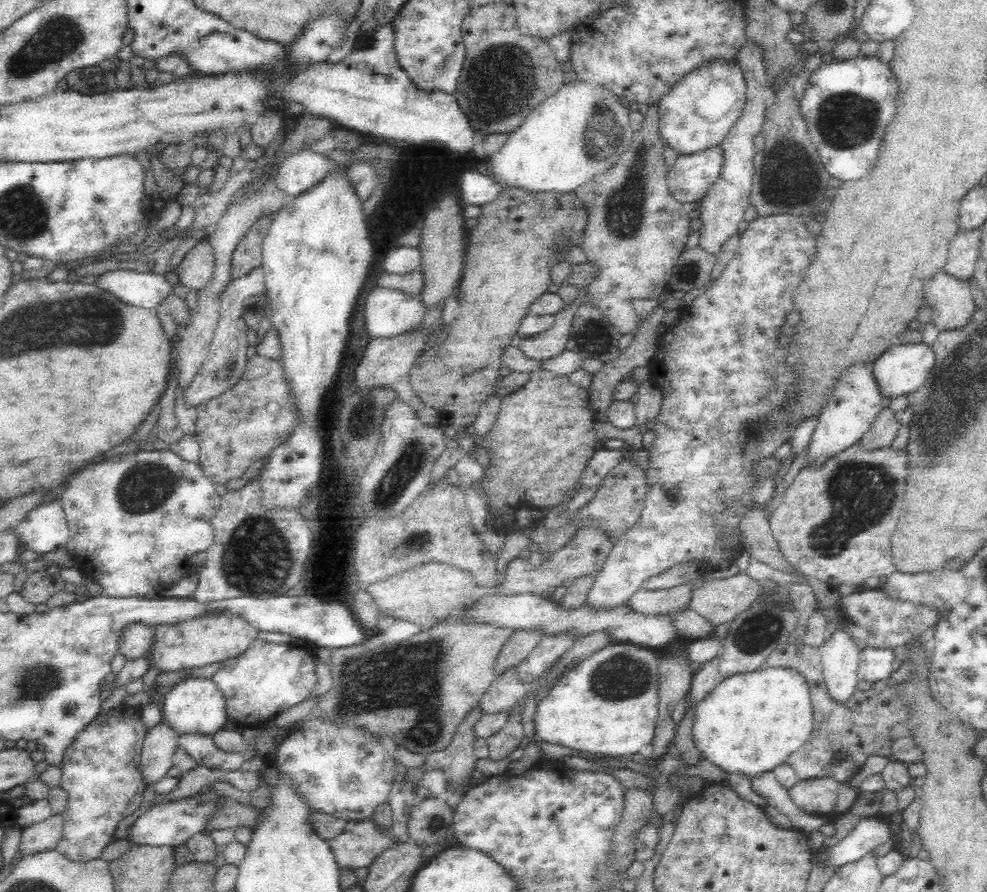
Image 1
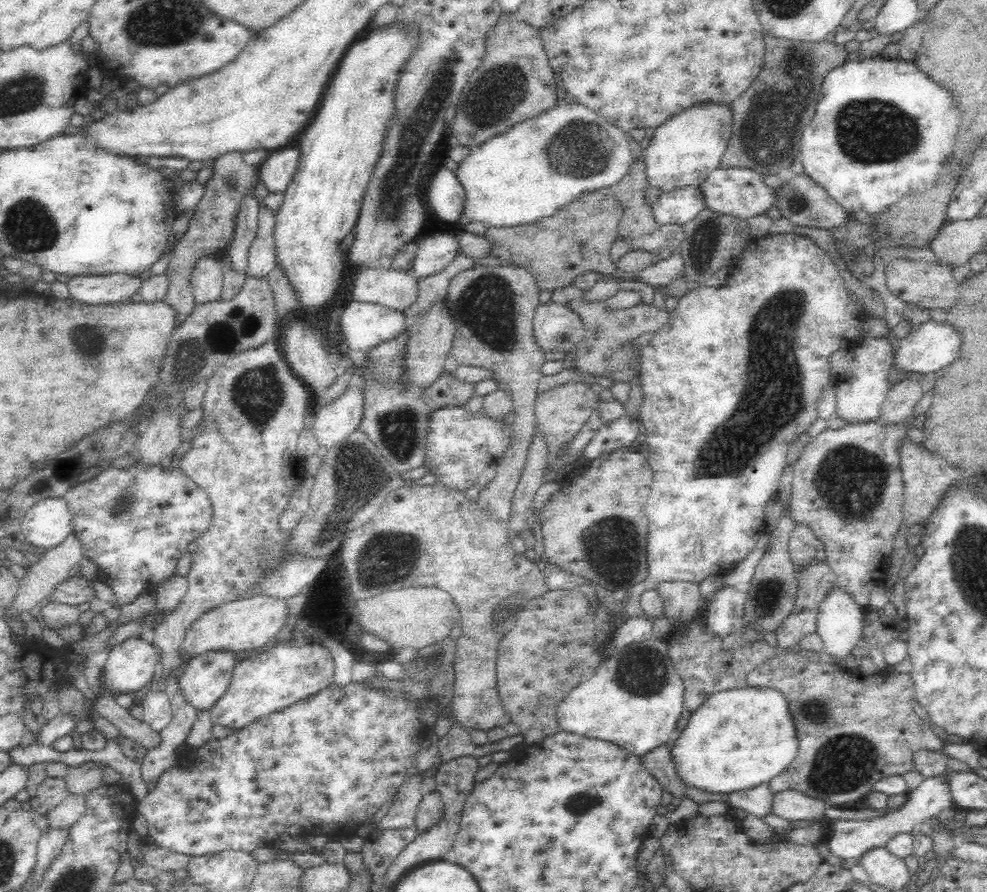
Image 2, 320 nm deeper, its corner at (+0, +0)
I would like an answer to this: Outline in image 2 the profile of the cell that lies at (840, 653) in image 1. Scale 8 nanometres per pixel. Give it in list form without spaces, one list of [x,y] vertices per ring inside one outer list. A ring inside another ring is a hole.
[[[839,587],[820,604],[817,633],[823,644],[823,655],[839,663],[852,655],[852,650],[863,637],[864,607],[856,604]]]

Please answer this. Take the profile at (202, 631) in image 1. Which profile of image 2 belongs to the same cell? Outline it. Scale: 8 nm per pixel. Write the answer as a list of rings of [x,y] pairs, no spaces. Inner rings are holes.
[[[254,596],[220,604],[186,627],[179,652],[187,660],[210,651],[231,652],[234,655],[244,650],[256,651],[272,641],[282,628],[286,609],[285,600],[276,600],[269,596]]]

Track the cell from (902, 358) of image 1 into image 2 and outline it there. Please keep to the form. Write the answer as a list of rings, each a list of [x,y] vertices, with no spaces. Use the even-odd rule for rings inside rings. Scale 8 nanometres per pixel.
[[[931,319],[928,322],[914,325],[914,330],[899,344],[894,354],[894,368],[898,370],[898,373],[908,372],[910,376],[920,378],[924,374],[936,373],[952,364],[952,361],[958,356],[961,340],[958,333],[946,321],[938,323]]]

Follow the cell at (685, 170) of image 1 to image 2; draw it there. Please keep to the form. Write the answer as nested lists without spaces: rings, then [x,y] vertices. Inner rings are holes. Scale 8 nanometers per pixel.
[[[680,185],[669,191],[662,191],[652,204],[652,210],[660,223],[683,225],[696,218],[707,207],[705,202],[701,185]]]

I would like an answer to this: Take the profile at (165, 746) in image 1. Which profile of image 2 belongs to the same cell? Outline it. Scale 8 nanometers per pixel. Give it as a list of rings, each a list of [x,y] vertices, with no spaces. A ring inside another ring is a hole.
[[[147,688],[142,694],[138,701],[144,710],[143,722],[148,724],[153,732],[160,733],[173,717],[167,693]]]

